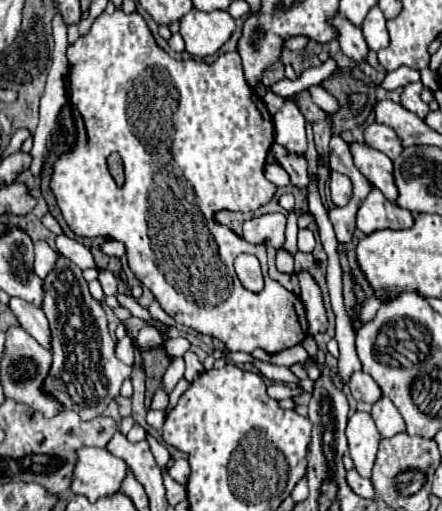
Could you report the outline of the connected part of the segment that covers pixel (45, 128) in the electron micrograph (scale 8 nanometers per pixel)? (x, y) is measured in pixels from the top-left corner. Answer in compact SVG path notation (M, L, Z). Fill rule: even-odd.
M62 17L58 19L60 27L54 29L54 57L52 57L52 67L46 79L46 89L44 95L40 99L40 123L38 129L34 131L34 147L32 147L32 165L30 171L32 175L38 179L40 171L42 171L42 163L46 157L46 141L50 137L50 133L56 127L56 115L60 111L60 107L68 101L68 85L66 85L66 77L68 77L68 57L66 57L66 49L68 49L68 41L66 41L66 25L62 21Z

